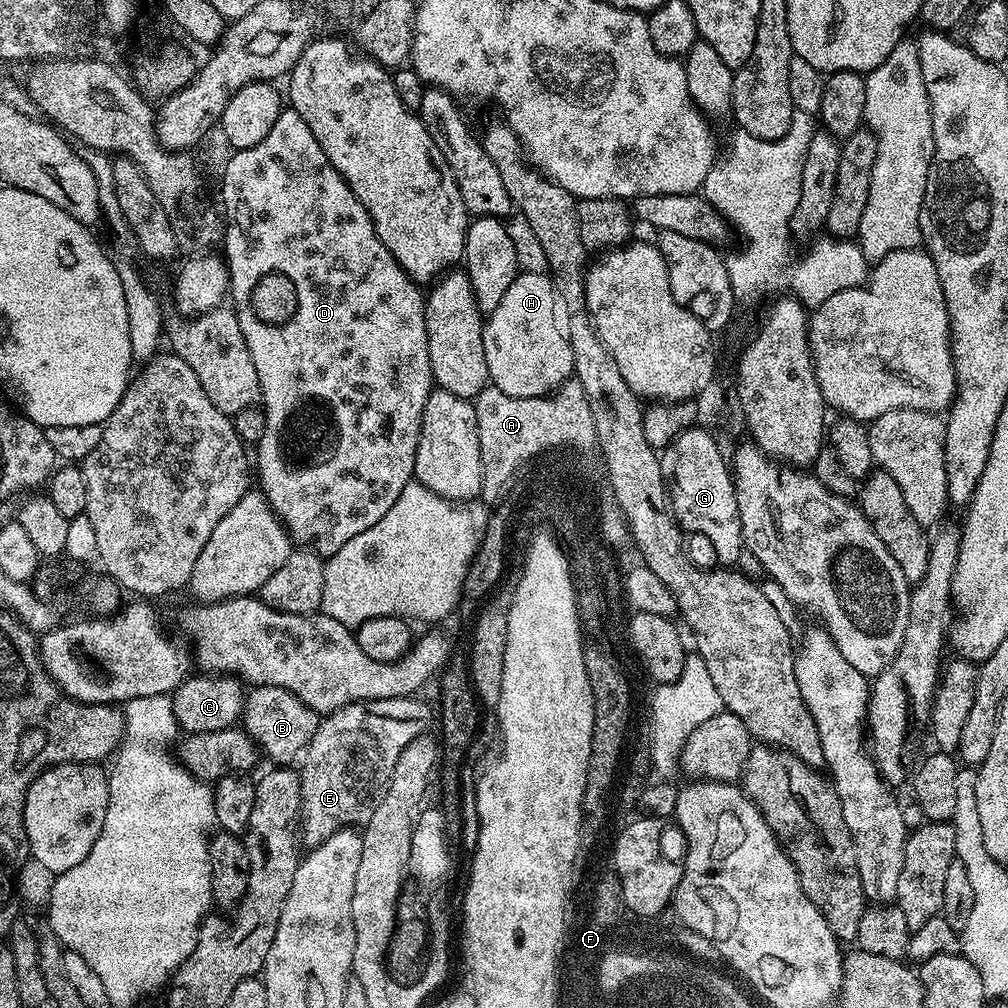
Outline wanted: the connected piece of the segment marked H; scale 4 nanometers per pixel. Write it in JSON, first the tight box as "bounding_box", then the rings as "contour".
{"bounding_box":[483,273,573,398],"contour":[[[519,273],[502,296],[501,302],[485,319],[483,353],[486,354],[489,381],[507,396],[526,398],[557,391],[573,375],[569,318],[568,307],[558,297],[555,285],[547,273]]]}

